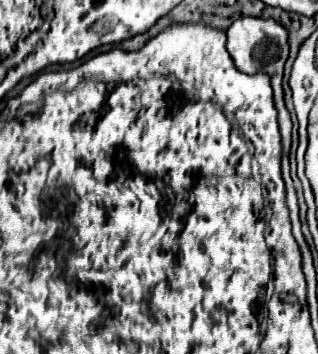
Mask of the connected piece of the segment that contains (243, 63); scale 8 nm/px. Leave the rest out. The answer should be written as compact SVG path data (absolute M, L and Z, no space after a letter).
M240 18L236 20L228 30L228 40L226 40L226 50L232 56L234 64L242 72L264 72L272 80L274 88L274 106L278 110L278 124L280 124L280 134L282 134L282 150L284 154L290 156L290 134L292 134L292 120L290 114L284 106L282 98L282 70L288 60L290 44L288 44L288 30L278 24L276 20L264 20L264 18Z

